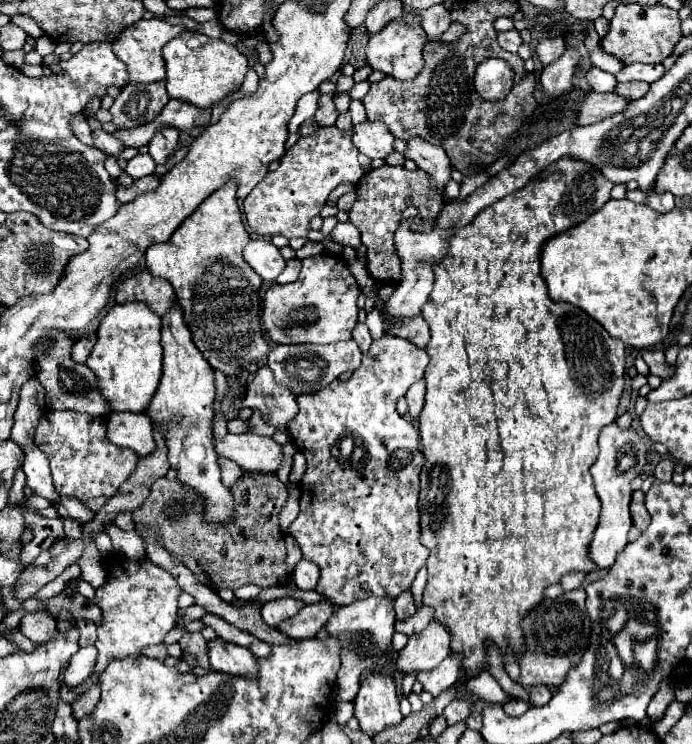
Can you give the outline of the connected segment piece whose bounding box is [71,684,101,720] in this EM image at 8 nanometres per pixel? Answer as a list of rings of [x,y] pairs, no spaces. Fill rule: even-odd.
[[[95,684],[95,686],[91,686],[85,694],[81,694],[79,700],[71,706],[77,720],[81,720],[81,718],[87,716],[89,712],[93,712],[93,708],[95,708],[97,702],[99,702],[99,692],[101,692],[101,688],[99,688],[99,684]]]

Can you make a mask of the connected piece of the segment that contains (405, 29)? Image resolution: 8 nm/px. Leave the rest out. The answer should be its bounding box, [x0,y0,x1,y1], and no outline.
[367,14,425,80]

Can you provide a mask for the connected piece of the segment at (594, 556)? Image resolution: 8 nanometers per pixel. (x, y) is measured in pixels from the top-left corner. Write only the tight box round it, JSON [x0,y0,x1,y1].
[589,424,649,570]

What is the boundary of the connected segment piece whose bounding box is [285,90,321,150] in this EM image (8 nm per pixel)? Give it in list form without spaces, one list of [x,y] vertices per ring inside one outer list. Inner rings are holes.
[[[315,90],[315,92],[305,94],[305,96],[299,100],[297,110],[295,110],[295,114],[293,114],[293,118],[291,118],[291,122],[288,124],[288,128],[291,130],[291,136],[289,136],[285,144],[286,150],[291,148],[297,141],[297,138],[299,138],[299,136],[297,136],[299,126],[301,126],[309,116],[315,116],[315,112],[317,112],[317,108],[319,108],[319,98],[321,98],[321,94],[319,94],[319,90]]]

